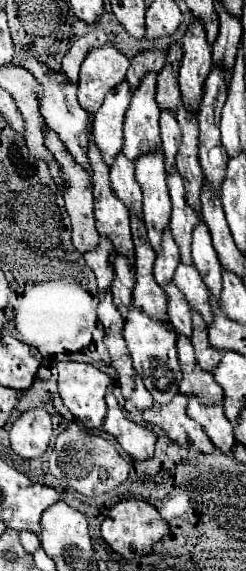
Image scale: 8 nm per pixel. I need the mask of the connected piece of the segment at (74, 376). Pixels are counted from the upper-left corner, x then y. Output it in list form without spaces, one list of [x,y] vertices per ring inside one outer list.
[[[58,362],[58,372],[58,390],[64,406],[86,428],[100,428],[106,418],[104,396],[112,384],[110,376],[84,362]]]

